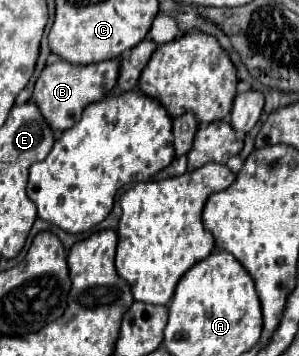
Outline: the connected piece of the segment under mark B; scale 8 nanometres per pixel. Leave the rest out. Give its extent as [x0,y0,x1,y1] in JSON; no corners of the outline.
[31,59,119,133]

